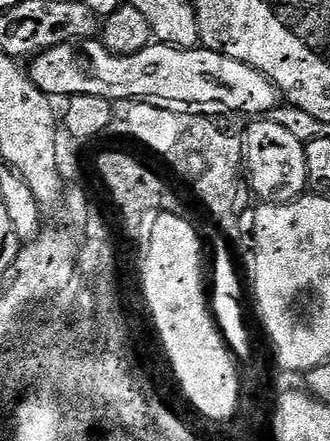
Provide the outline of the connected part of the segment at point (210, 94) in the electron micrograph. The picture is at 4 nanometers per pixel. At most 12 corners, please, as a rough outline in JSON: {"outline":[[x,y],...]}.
{"outline":[[66,41],[26,72],[53,99],[229,105],[268,115],[280,91],[203,47],[112,53]]}

